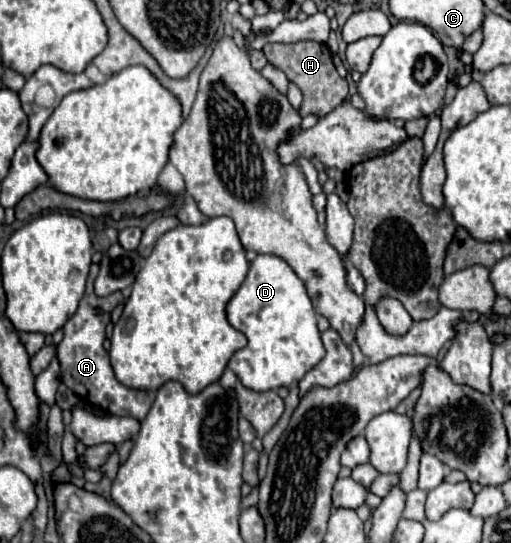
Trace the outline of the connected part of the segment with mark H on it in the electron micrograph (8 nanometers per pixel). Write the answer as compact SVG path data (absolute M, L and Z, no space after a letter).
M298 41L298 43L266 43L264 45L264 55L266 59L282 69L286 73L286 77L296 83L304 95L302 107L300 107L300 115L306 117L310 113L318 113L320 117L328 115L330 111L334 111L334 107L342 105L348 97L348 83L344 77L338 75L334 63L332 63L332 53L324 43L318 41Z

